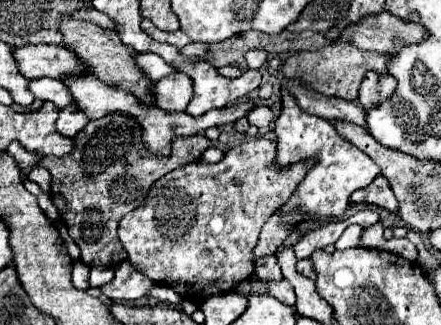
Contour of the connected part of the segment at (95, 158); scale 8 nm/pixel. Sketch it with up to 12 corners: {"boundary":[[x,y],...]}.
{"boundary":[[123,113],[93,119],[43,157],[51,199],[89,267],[127,259],[117,239],[165,173],[211,141],[145,147]]}

